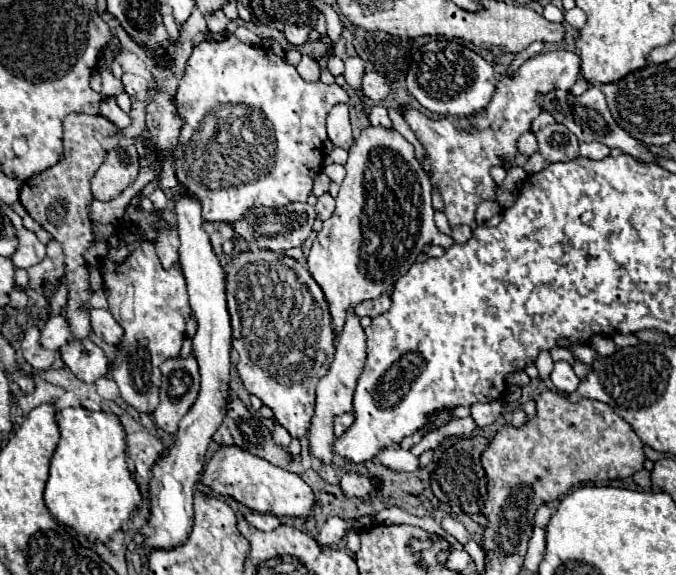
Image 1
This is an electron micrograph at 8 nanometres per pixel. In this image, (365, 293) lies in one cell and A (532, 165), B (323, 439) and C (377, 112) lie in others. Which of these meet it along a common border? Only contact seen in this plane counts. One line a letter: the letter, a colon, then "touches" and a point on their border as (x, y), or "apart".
A: apart
B: touches (344, 322)
C: touches (381, 127)

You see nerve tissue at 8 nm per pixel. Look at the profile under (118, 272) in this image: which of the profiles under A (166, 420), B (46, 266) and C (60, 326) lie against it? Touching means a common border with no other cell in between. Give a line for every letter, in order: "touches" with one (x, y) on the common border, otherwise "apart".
A: touches (160, 382)
B: apart
C: apart

